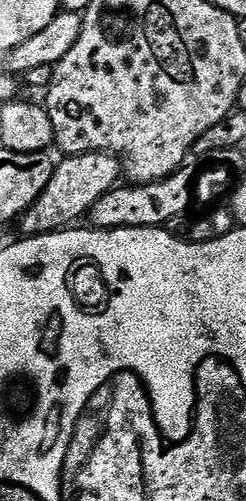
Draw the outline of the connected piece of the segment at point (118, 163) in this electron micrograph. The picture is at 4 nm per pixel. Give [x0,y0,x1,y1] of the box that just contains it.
[20,151,123,236]

